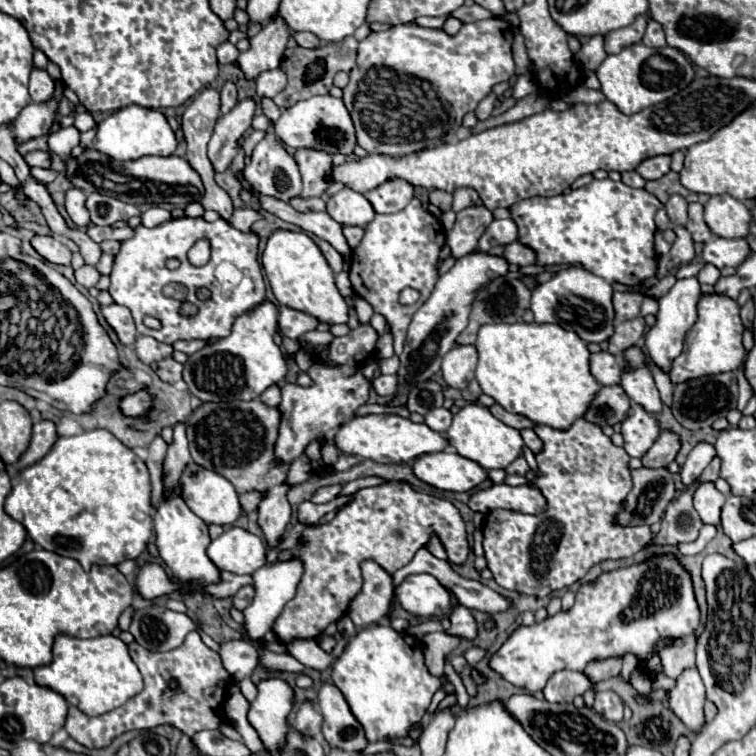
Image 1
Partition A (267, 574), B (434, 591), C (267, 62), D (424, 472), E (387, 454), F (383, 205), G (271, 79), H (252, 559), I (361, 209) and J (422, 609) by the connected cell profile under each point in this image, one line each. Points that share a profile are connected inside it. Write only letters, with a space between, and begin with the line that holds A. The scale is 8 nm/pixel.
A
B J
C
D
E
F
G
H
I

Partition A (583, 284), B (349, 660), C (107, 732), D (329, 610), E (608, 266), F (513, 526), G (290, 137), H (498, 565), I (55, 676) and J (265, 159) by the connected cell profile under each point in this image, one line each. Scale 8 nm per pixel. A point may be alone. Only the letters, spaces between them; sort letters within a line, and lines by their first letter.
A
B
C
D
E
F H
G
I
J

